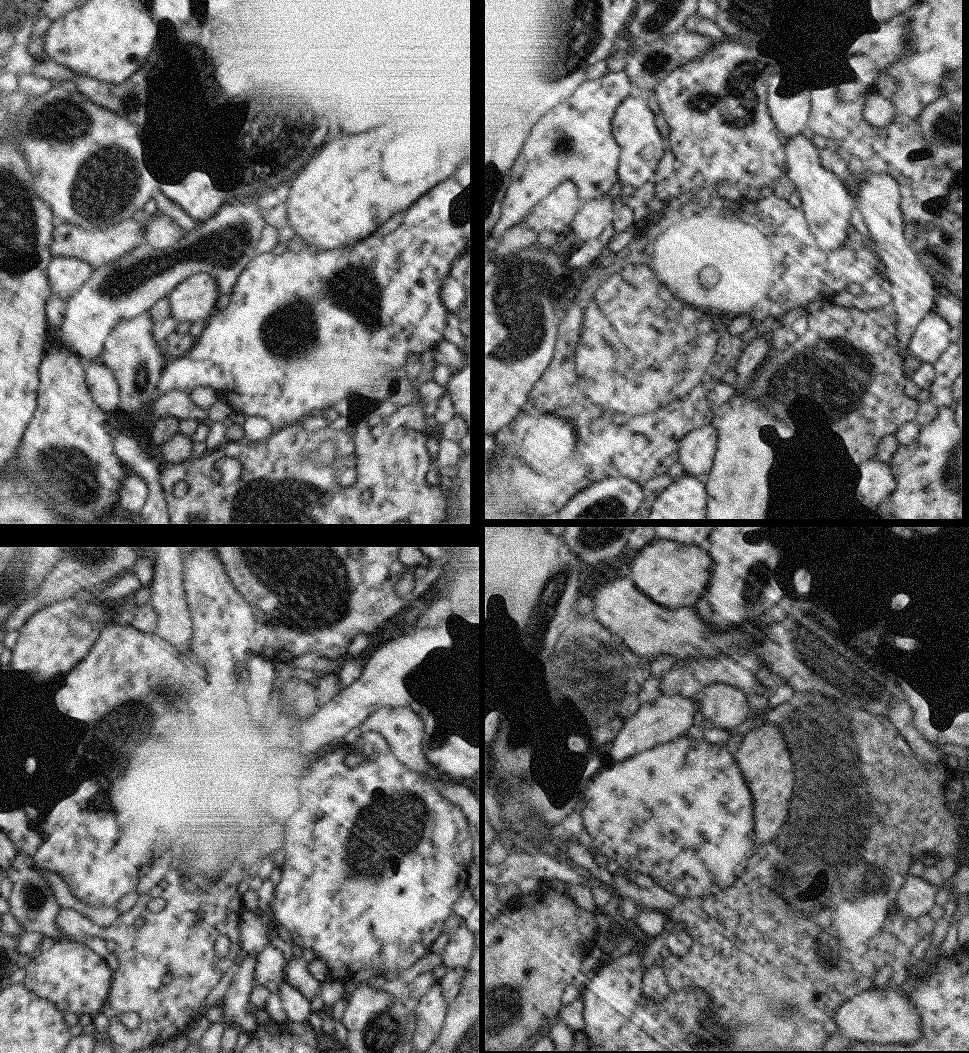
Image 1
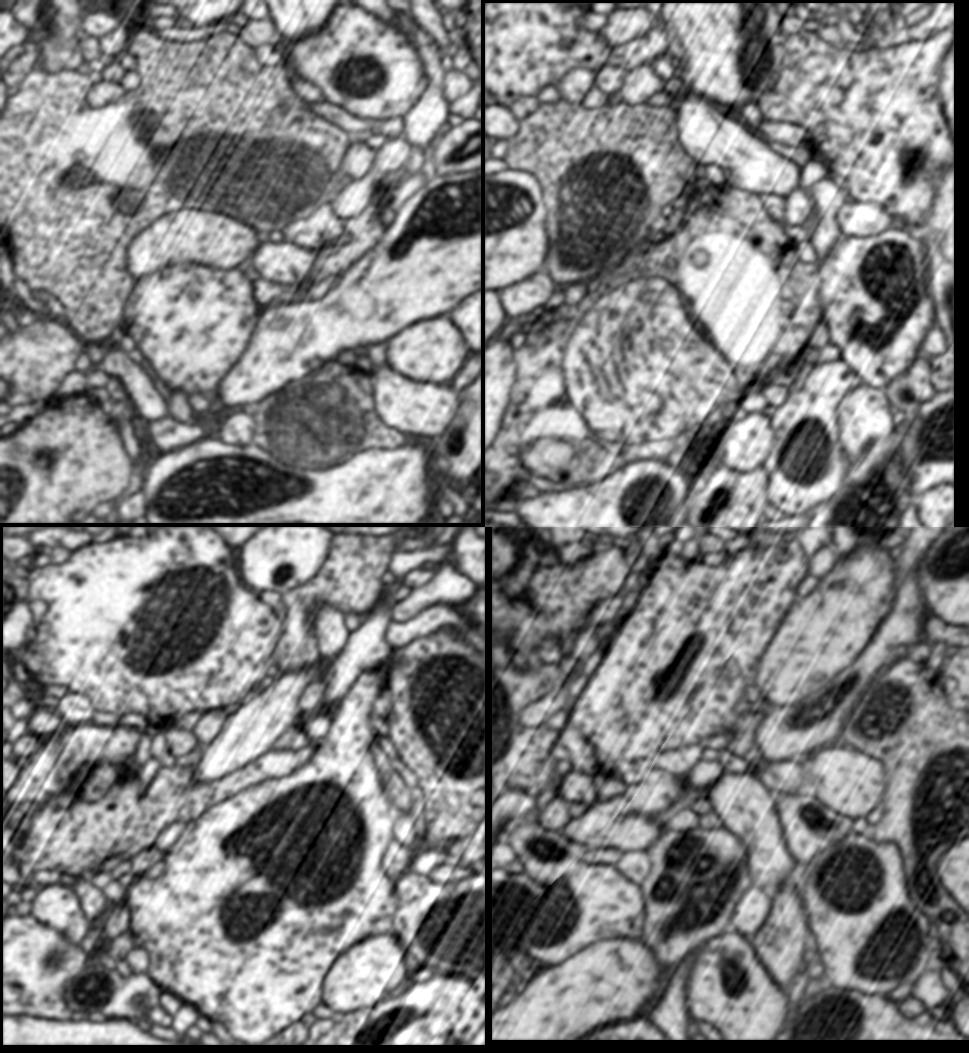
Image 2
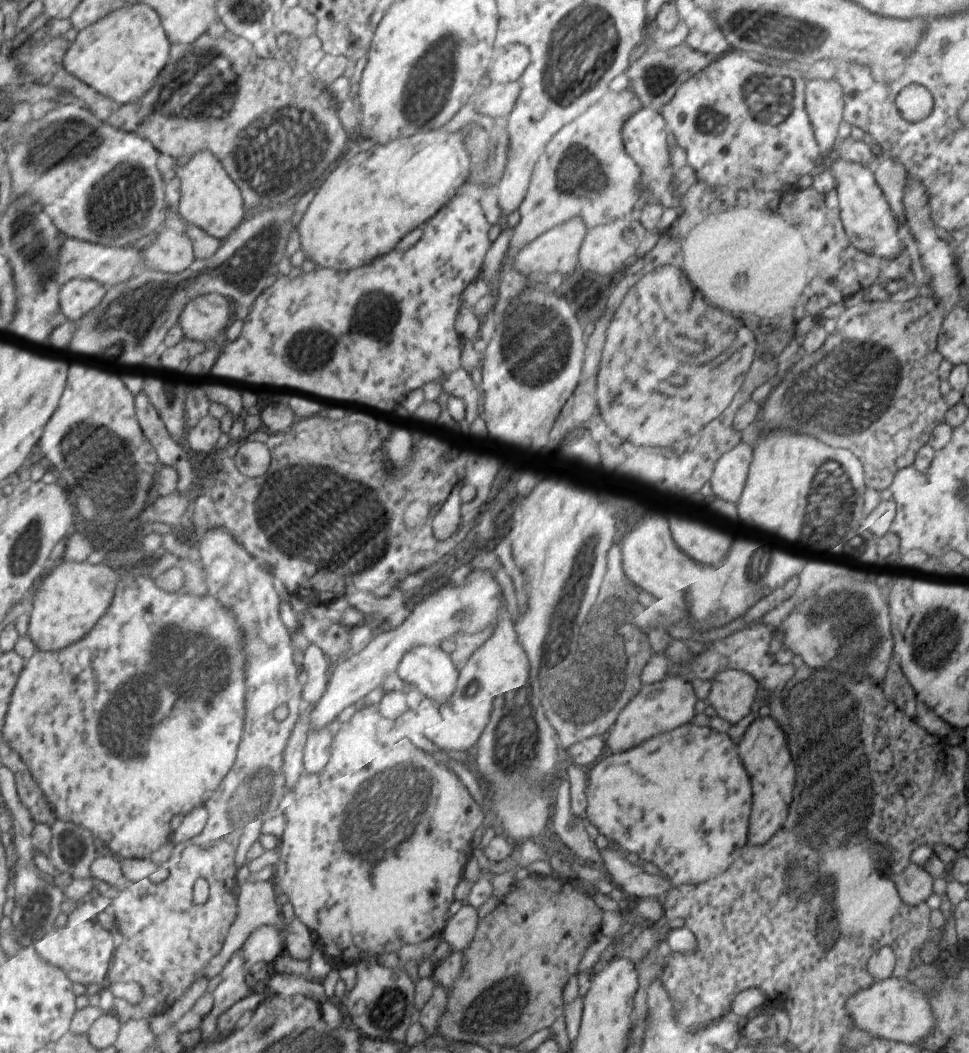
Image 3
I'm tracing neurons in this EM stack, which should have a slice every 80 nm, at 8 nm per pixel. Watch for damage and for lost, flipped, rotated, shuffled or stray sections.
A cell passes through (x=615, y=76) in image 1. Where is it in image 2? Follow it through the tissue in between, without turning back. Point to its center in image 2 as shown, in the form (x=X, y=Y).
(x=806, y=466)

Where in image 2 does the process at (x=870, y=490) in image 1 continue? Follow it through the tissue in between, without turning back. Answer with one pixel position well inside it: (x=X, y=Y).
(x=497, y=123)

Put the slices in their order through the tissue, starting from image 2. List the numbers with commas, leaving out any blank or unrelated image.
2, 3, 1

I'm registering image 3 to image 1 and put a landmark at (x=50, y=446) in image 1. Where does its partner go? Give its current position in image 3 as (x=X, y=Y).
(x=77, y=430)

